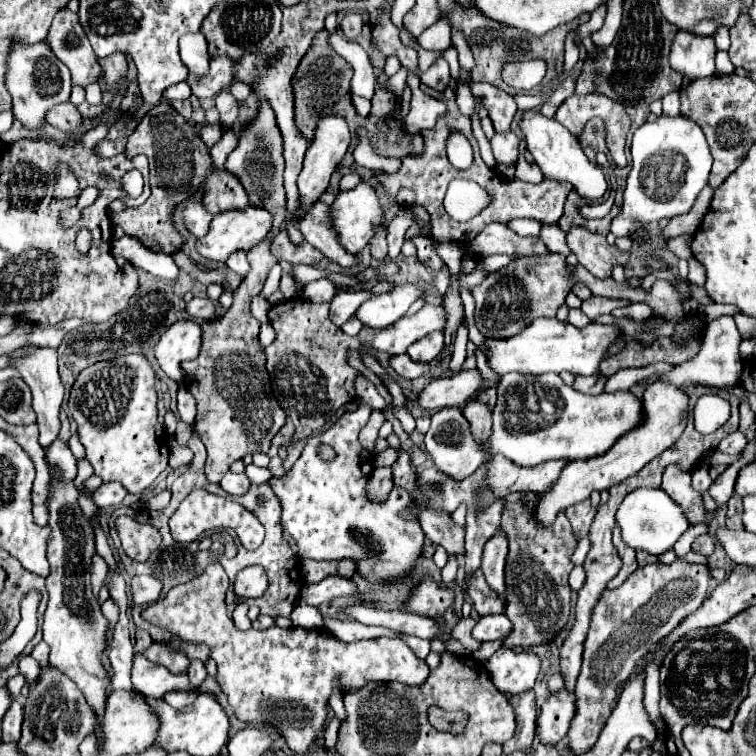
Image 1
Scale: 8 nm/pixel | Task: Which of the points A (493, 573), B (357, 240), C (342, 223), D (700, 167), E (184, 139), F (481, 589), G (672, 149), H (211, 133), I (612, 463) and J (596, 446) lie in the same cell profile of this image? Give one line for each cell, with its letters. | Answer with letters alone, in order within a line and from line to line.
A
B C
D G
E
F
H
I
J

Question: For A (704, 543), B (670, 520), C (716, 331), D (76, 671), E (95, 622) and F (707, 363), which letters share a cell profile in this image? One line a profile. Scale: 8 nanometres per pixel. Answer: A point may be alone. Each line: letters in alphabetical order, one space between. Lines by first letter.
A
B
C F
D E

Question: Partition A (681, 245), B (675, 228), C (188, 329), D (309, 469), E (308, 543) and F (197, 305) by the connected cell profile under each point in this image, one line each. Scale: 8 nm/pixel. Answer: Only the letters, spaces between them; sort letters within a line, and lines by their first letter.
A
B
C
D E
F

